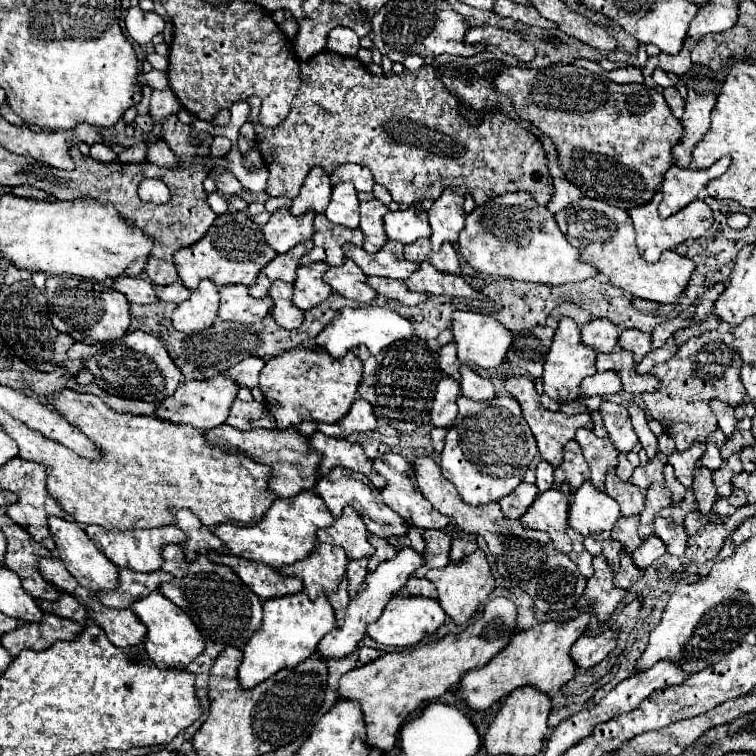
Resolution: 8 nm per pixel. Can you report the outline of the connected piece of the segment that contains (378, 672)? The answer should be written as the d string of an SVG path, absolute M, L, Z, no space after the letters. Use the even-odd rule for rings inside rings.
M498 596L484 606L480 618L466 626L464 632L446 634L440 640L420 644L410 650L384 654L366 666L346 672L340 678L340 698L358 700L362 704L368 744L372 748L390 750L396 744L398 732L410 712L414 712L424 702L432 702L444 692L456 688L468 670L486 666L500 650L510 644L512 636L518 632L516 618L516 606L508 598Z

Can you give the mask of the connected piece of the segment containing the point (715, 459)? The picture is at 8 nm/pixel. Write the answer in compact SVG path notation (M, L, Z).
M714 434L712 440L708 440L706 444L708 444L708 448L706 448L704 456L700 458L700 464L706 466L706 468L710 468L710 470L716 470L716 468L720 468L720 464L722 464L722 456L720 456L720 446L722 446L722 442L716 440L716 434Z

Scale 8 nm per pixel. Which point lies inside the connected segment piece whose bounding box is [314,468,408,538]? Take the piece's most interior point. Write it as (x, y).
(338, 488)

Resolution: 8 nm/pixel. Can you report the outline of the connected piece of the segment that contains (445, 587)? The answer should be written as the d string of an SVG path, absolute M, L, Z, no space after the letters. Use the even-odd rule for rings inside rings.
M482 550L472 552L466 560L454 564L450 562L446 568L440 570L430 570L426 578L436 586L438 590L438 602L442 604L444 612L456 622L456 624L466 624L474 612L488 600L490 592L496 588L494 576L490 578L490 566L486 560L486 554Z

